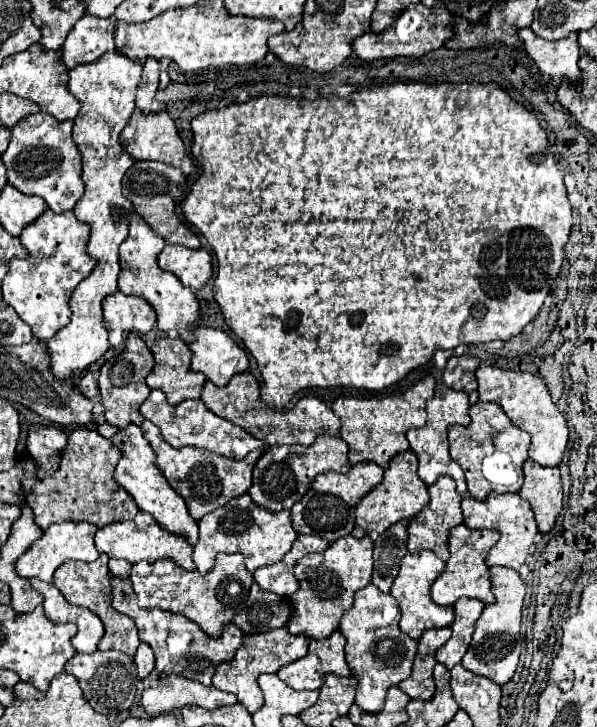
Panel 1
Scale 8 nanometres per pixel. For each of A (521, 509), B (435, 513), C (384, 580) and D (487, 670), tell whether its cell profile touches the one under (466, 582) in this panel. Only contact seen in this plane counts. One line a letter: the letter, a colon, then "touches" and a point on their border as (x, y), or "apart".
A: touches (493, 544)
B: touches (448, 541)
C: apart
D: touches (491, 588)

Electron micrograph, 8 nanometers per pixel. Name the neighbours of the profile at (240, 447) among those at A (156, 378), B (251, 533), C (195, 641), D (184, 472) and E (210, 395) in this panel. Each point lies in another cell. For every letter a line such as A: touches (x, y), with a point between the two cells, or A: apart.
A: touches (167, 398)
B: apart
C: apart
D: touches (198, 447)
E: touches (232, 423)

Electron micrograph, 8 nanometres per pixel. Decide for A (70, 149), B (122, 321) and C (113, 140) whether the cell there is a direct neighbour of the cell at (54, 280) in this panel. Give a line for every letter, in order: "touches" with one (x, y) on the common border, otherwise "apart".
A: touches (59, 213)
B: apart
C: touches (85, 278)

